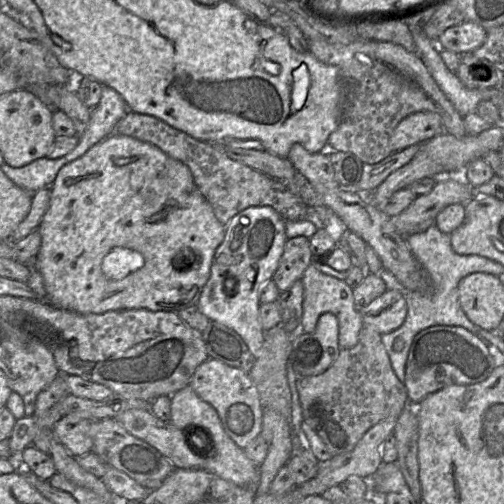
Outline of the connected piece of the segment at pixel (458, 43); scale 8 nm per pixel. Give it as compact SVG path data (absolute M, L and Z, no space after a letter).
M472 21L447 28L437 39L440 49L466 54L480 47L486 40L487 30Z

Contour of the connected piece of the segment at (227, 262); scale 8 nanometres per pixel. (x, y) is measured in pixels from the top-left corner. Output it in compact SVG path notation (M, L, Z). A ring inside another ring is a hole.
M270 206L248 207L225 226L225 235L217 247L211 265L210 277L203 286L197 307L210 320L216 321L237 332L254 357L264 343L265 331L259 318L260 289L278 268L284 246L288 240L286 221ZM226 279L235 279L233 293L225 289Z

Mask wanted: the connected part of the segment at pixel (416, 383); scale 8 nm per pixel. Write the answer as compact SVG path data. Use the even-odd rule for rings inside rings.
M436 325L420 331L412 342L406 363L404 385L411 405L450 385L471 385L484 381L496 367L488 346L459 326Z

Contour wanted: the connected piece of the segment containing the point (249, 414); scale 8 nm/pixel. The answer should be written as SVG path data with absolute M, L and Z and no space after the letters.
M208 359L197 367L189 385L203 401L215 408L224 431L238 447L244 449L260 435L263 407L249 374L218 360Z

